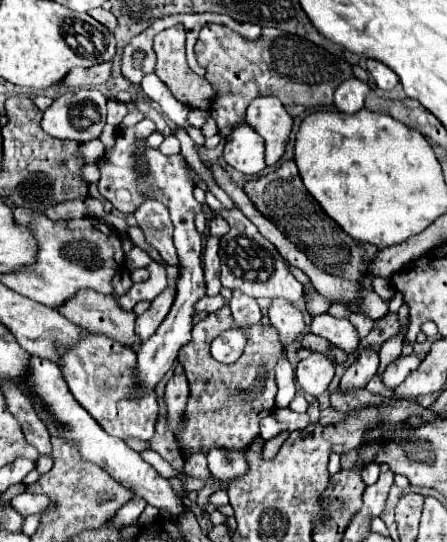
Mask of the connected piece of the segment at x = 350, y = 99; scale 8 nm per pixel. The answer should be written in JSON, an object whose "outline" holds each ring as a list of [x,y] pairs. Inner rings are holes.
{"outline":[[[358,78],[344,82],[334,92],[334,108],[344,114],[354,114],[364,108],[364,98],[370,92],[370,86]]]}

